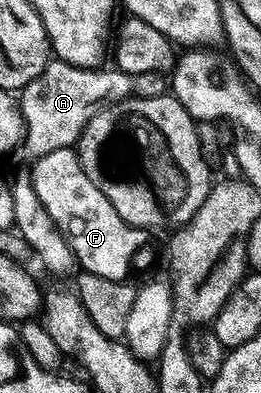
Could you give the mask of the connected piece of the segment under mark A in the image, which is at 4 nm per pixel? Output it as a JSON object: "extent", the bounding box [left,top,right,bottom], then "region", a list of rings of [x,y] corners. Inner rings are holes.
{"extent":[20,57,135,160],"region":[[[54,57],[43,72],[20,91],[24,128],[20,151],[27,155],[27,160],[39,159],[56,149],[74,147],[98,111],[135,94],[135,76],[106,66],[81,67]]]}

